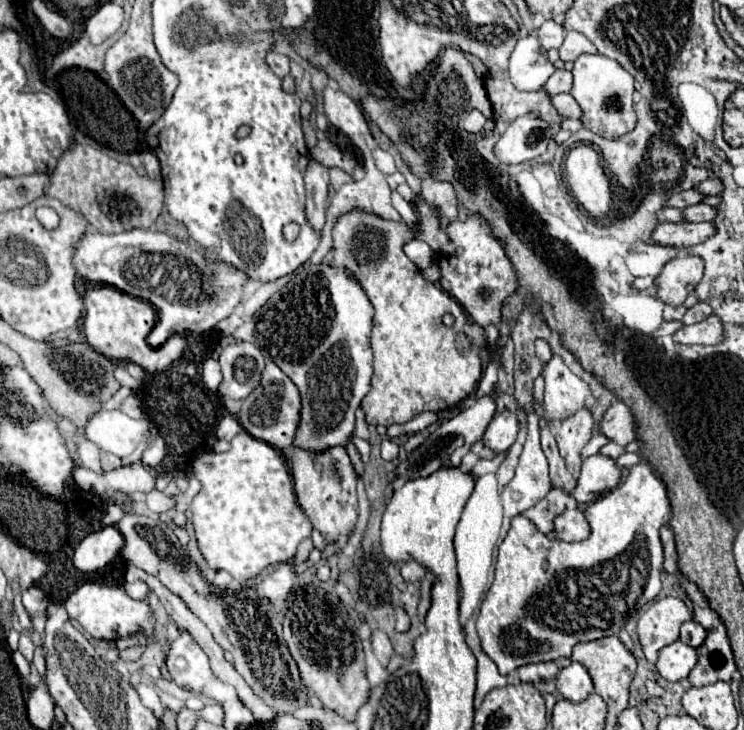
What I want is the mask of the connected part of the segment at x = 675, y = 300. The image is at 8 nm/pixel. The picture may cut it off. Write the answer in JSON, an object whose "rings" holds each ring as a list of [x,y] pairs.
{"rings":[[[679,254],[671,262],[665,264],[663,272],[655,280],[659,284],[657,298],[665,304],[683,304],[687,294],[697,286],[703,278],[703,258],[691,254]]]}

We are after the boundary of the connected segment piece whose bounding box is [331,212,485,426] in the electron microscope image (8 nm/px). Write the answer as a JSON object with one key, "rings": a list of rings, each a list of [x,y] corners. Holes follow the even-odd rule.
{"rings":[[[349,212],[337,220],[333,238],[335,254],[331,264],[347,268],[363,284],[363,290],[375,306],[371,336],[373,378],[371,390],[361,402],[367,424],[403,424],[425,410],[437,414],[465,400],[481,378],[485,328],[469,322],[463,308],[447,292],[423,280],[419,268],[401,250],[409,240],[407,224],[389,222],[373,214]],[[373,248],[383,248],[383,252],[379,254]],[[443,314],[455,318],[451,328],[441,324]],[[461,330],[473,338],[473,348],[463,356],[455,348],[455,334]]]}

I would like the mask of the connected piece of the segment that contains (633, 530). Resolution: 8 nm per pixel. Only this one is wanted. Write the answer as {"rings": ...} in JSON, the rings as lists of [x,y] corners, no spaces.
{"rings":[[[641,460],[617,488],[601,494],[587,506],[585,516],[591,526],[591,536],[583,542],[549,540],[525,516],[515,516],[511,522],[509,534],[499,546],[495,582],[485,596],[477,618],[481,646],[503,676],[527,664],[571,656],[577,642],[617,636],[621,626],[625,626],[645,602],[651,602],[661,592],[659,576],[663,568],[663,546],[659,530],[669,524],[671,502],[657,468],[651,462]]]}

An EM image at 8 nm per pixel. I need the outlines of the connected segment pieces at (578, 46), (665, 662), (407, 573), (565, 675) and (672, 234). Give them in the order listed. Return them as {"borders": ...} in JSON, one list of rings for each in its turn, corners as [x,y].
{"borders":[[[[567,32],[565,42],[563,42],[561,48],[559,48],[561,60],[563,60],[563,62],[573,62],[579,54],[585,54],[585,52],[595,54],[595,52],[597,52],[595,44],[593,44],[587,36],[583,36],[581,32]]],[[[681,640],[665,646],[659,652],[659,660],[657,660],[657,670],[661,672],[661,676],[669,682],[679,682],[685,680],[689,676],[689,672],[695,668],[697,664],[697,652],[695,648],[683,644]]],[[[415,560],[401,562],[401,576],[405,578],[405,582],[419,582],[423,578],[423,572],[425,568]]],[[[571,662],[567,668],[559,670],[557,674],[557,690],[565,698],[579,702],[593,692],[593,682],[583,664]]],[[[661,222],[657,226],[657,230],[653,232],[653,240],[657,244],[663,244],[663,246],[689,248],[689,246],[705,242],[715,232],[717,232],[717,228],[713,222],[699,222],[699,224],[695,224],[695,222],[681,222],[681,224]]]]}

